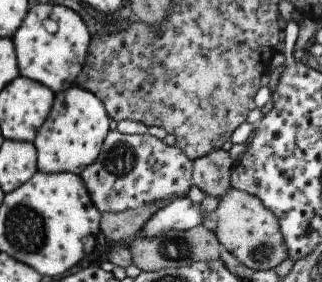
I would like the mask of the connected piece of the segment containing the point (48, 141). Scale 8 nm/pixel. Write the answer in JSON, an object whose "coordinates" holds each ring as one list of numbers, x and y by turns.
{"coordinates":[[72,85,66,91,56,93,53,99,46,120,31,142,35,148,37,172,80,175,100,154,100,147,109,131,110,119,96,95,84,88]]}

